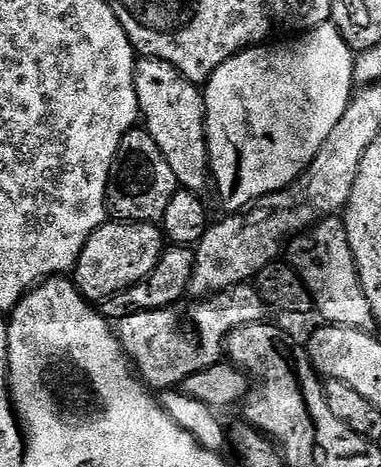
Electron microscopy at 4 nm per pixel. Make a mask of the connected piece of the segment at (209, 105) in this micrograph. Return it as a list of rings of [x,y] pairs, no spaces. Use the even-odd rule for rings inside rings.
[[[333,22],[324,23],[290,39],[293,39],[290,43],[281,43],[278,47],[258,45],[241,51],[238,55],[232,55],[226,63],[219,65],[219,69],[215,69],[215,73],[208,83],[204,84],[205,144],[207,145],[209,173],[212,186],[214,188],[217,186],[217,199],[226,207],[226,212],[240,213],[263,196],[291,186],[308,169],[309,162],[313,160],[315,153],[319,153],[323,141],[327,141],[327,137],[331,137],[331,129],[335,129],[335,125],[339,125],[339,117],[343,117],[350,99],[355,94],[353,81],[353,57],[355,52],[352,47],[347,45],[347,41],[343,41],[339,29]]]

